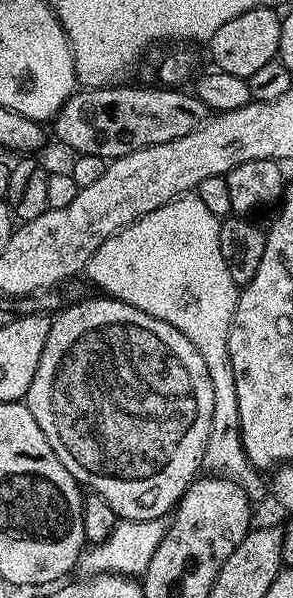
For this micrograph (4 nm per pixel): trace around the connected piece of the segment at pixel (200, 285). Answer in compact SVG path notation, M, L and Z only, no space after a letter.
M187 193L182 195L179 199L173 199L168 205L164 205L160 209L156 209L152 213L148 213L144 217L140 217L132 225L128 225L122 231L118 231L112 237L108 237L108 241L104 241L104 245L100 245L100 249L96 249L96 253L92 253L92 257L88 261L84 272L85 278L90 278L96 286L99 287L99 292L112 299L118 299L122 303L132 305L136 309L140 309L144 313L148 313L152 317L156 317L160 321L164 321L168 325L172 325L176 329L180 329L180 333L184 333L184 337L188 337L188 341L192 341L192 345L196 345L196 349L200 353L200 357L204 357L204 365L208 365L208 377L212 381L212 393L214 394L214 424L210 426L210 436L206 442L206 452L202 458L202 467L207 472L225 475L228 479L236 480L239 485L250 496L251 500L258 501L265 495L268 495L266 483L263 476L260 474L257 467L251 465L248 457L242 448L242 434L240 433L240 425L237 421L230 421L230 423L222 423L222 419L233 420L238 414L238 406L236 405L236 377L232 373L232 361L228 353L228 333L232 325L232 317L236 313L236 305L238 304L239 287L232 281L232 276L228 274L228 265L224 265L224 257L220 253L220 220L214 216L208 208L205 207L204 201L200 201L197 194Z

